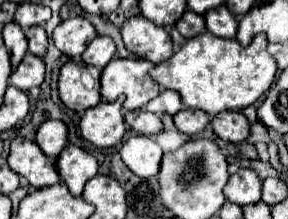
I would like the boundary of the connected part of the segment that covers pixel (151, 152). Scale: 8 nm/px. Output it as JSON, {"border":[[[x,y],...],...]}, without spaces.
{"border":[[[131,136],[127,142],[123,142],[121,148],[121,160],[123,164],[141,178],[157,176],[159,164],[161,164],[163,150],[159,144],[149,136]]]}

